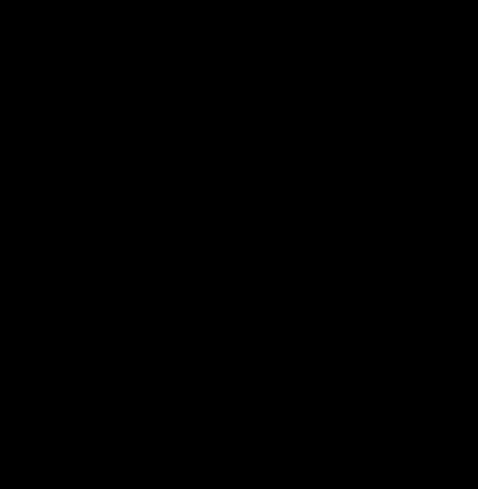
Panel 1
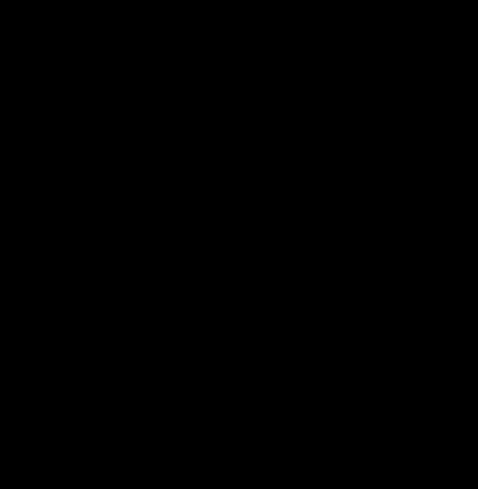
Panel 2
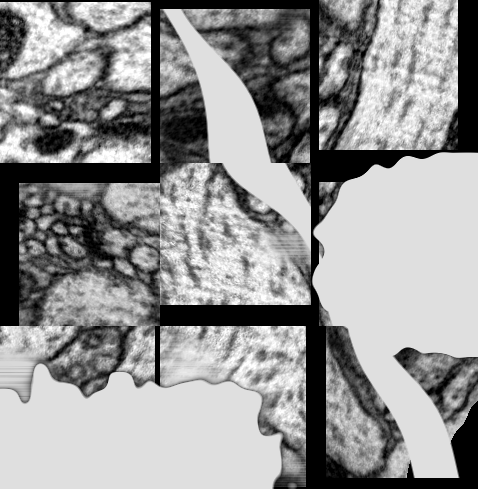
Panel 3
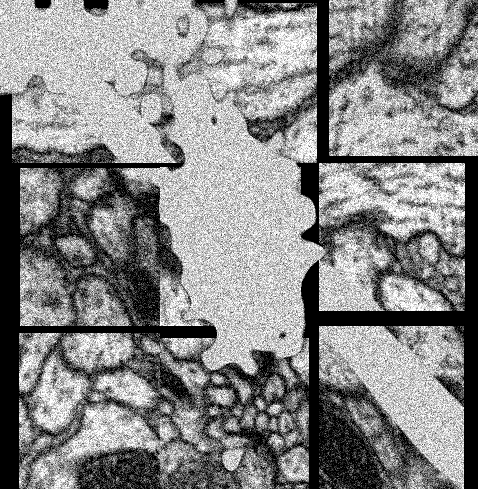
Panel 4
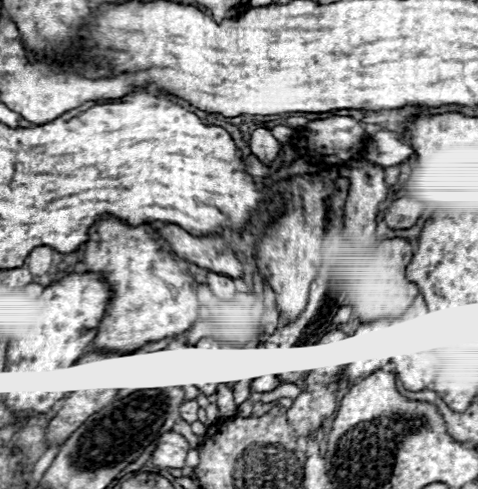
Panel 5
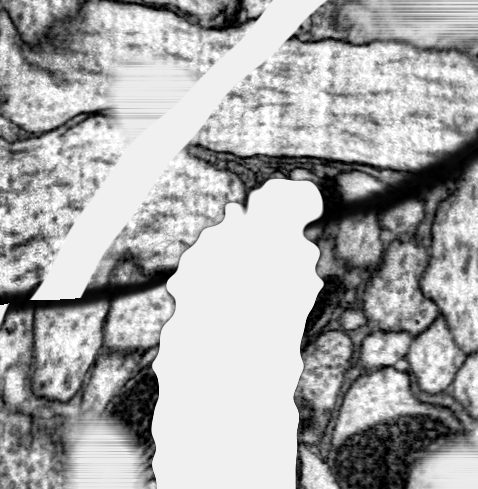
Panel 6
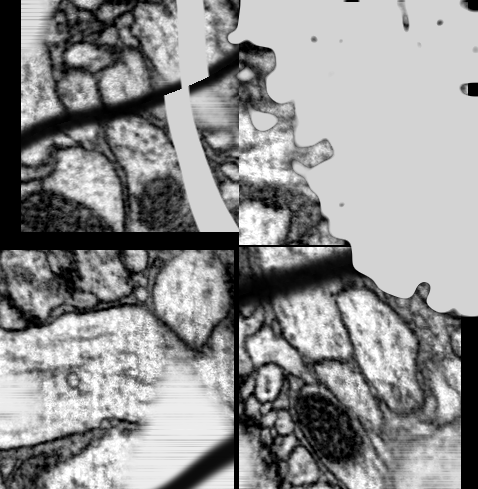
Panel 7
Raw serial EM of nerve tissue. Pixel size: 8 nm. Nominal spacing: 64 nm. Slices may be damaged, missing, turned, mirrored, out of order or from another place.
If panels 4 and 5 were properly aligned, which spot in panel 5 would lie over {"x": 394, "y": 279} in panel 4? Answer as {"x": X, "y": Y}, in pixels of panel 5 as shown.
{"x": 81, "y": 288}

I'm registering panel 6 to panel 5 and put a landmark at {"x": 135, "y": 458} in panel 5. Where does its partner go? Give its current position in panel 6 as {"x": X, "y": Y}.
{"x": 146, "y": 448}

